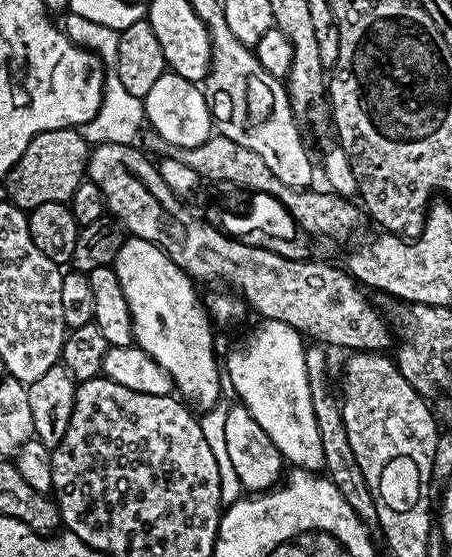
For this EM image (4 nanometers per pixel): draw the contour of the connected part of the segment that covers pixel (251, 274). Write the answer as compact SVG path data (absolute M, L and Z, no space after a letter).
M104 143L93 145L88 155L86 171L87 181L98 184L98 188L102 188L107 213L123 223L131 237L150 240L155 246L162 248L162 252L170 256L170 260L174 260L174 264L185 270L188 277L197 283L225 282L228 285L225 287L242 296L244 302L253 311L256 309L260 313L261 319L282 320L282 324L290 324L290 328L294 328L317 343L329 342L332 346L345 346L348 352L384 352L388 350L388 345L389 347L393 345L394 334L385 315L381 311L381 315L376 311L375 304L364 295L367 294L365 287L361 286L347 269L340 267L339 270L328 262L290 260L266 248L251 246L223 234L219 228L212 226L203 217L199 218L198 215L192 214L191 210L184 206L185 199L166 186L166 181L159 175L157 163L136 149L135 145Z

